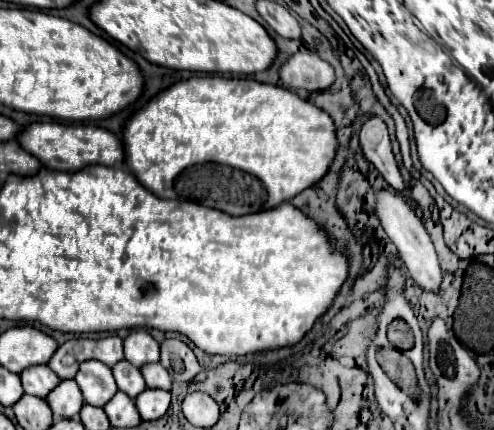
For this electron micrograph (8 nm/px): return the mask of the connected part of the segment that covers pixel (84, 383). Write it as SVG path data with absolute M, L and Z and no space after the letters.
M100 361L82 363L76 383L84 395L84 401L94 407L104 407L104 403L108 403L108 399L112 399L112 395L118 391L110 367Z

